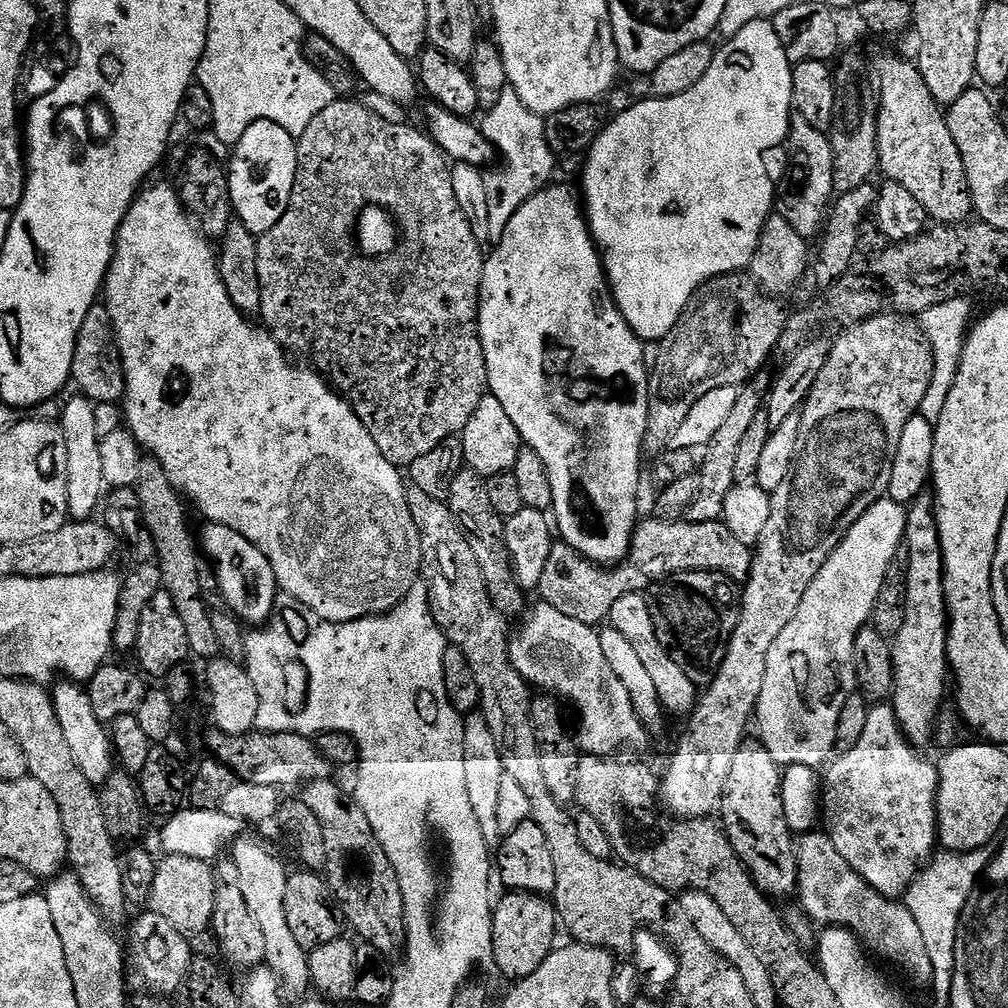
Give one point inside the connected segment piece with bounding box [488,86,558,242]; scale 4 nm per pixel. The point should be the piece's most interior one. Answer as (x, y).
(517, 135)

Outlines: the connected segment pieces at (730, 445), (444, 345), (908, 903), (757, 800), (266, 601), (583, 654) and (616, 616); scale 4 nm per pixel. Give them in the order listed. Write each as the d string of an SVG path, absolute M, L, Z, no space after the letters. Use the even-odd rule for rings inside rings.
M764 374L757 375L751 383L741 387L738 394L738 402L734 402L730 415L726 417L726 422L714 433L714 438L710 438L710 442L704 445L702 449L704 457L700 456L698 460L700 485L698 486L698 494L694 498L694 502L688 508L687 523L714 522L723 517L723 506L726 503L726 496L737 485L734 478L734 465L738 454L738 445L742 442L742 437L745 436L746 430L750 430L750 422L754 422L754 414L761 412L762 401L765 399L769 387L769 377L764 377Z
M356 98L333 100L330 106L326 106L326 110L322 110L322 114L318 114L318 118L314 118L314 122L310 122L310 126L306 126L306 130L298 138L298 170L286 214L282 214L282 218L278 218L278 222L270 226L270 230L266 230L257 239L258 281L261 283L258 316L263 327L283 346L285 352L293 357L301 356L296 358L311 365L348 401L354 414L358 414L362 426L370 430L370 438L374 438L378 450L382 450L384 457L397 466L418 462L418 458L422 458L422 454L430 454L434 446L459 437L466 422L470 422L470 414L478 410L478 402L489 395L486 358L480 341L480 287L486 256L483 251L480 253L481 241L477 240L466 214L462 214L462 206L458 206L449 157L427 131L420 129L419 132L418 129L411 128L410 124L386 122L386 118L378 118L372 107L367 103L359 104ZM369 206L384 209L396 222L398 243L389 256L365 256L354 239L360 213Z
M979 848L973 852L941 851L933 855L902 897L902 903L910 910L923 933L923 940L937 981L947 981L954 974L960 916L968 904L968 899L976 891L984 871L987 870L989 859L988 848Z
M748 738L734 754L734 767L726 778L726 790L718 809L722 832L728 835L728 844L736 851L735 859L752 875L758 890L769 898L797 895L799 868L796 865L794 833L786 826L782 810L781 765L770 758L770 750L759 739Z
M205 523L203 527L204 533L199 533L198 544L203 555L205 557L208 555L212 559L212 568L216 571L216 584L220 587L225 602L229 604L227 607L245 625L263 625L272 615L272 607L276 605L278 595L274 570L270 566L266 554L262 554L262 550L258 550L258 546L246 542L246 538L242 538L242 534L230 530L230 526Z
M536 602L531 608L523 613L520 629L511 633L508 642L514 670L533 689L540 688L536 690L561 701L569 700L580 711L578 743L587 755L612 758L623 748L646 747L649 729L638 718L622 678L610 670L606 654L602 654L599 631L591 624L566 618L549 604Z
M631 592L626 594L626 598L618 598L618 602L614 602L612 607L610 624L618 630L618 634L622 634L631 642L634 651L638 653L639 660L644 663L646 671L650 673L650 678L654 678L660 707L665 713L672 715L673 712L676 716L687 717L698 703L698 685L690 682L690 678L686 678L682 666L678 666L678 662L674 662L674 658L670 658L670 654L664 649L662 642L658 642L647 595Z

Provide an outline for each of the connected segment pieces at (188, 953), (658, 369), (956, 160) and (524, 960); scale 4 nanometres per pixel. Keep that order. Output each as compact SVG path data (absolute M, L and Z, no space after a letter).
M151 910L145 912L132 924L132 933L126 936L126 952L130 957L130 964L136 967L138 975L144 979L144 984L149 993L161 998L179 993L184 986L184 979L192 971L194 953L190 945L189 937L178 934L162 914Z
M732 272L729 276L716 276L707 280L692 296L678 322L659 341L660 361L651 365L648 378L648 421L644 435L645 453L655 458L672 448L674 433L686 422L686 414L702 394L718 390L722 386L740 388L747 385L761 371L760 368L776 350L778 338L784 332L786 311L779 299L769 298L751 275Z
M880 56L870 64L870 72L880 83L876 113L879 171L898 186L906 186L937 225L965 223L974 211L962 155L947 128L945 109L930 94L919 67L900 56Z
M509 891L495 901L492 910L492 958L497 968L508 982L524 980L554 950L558 917L555 903L551 899L536 896L532 892Z

